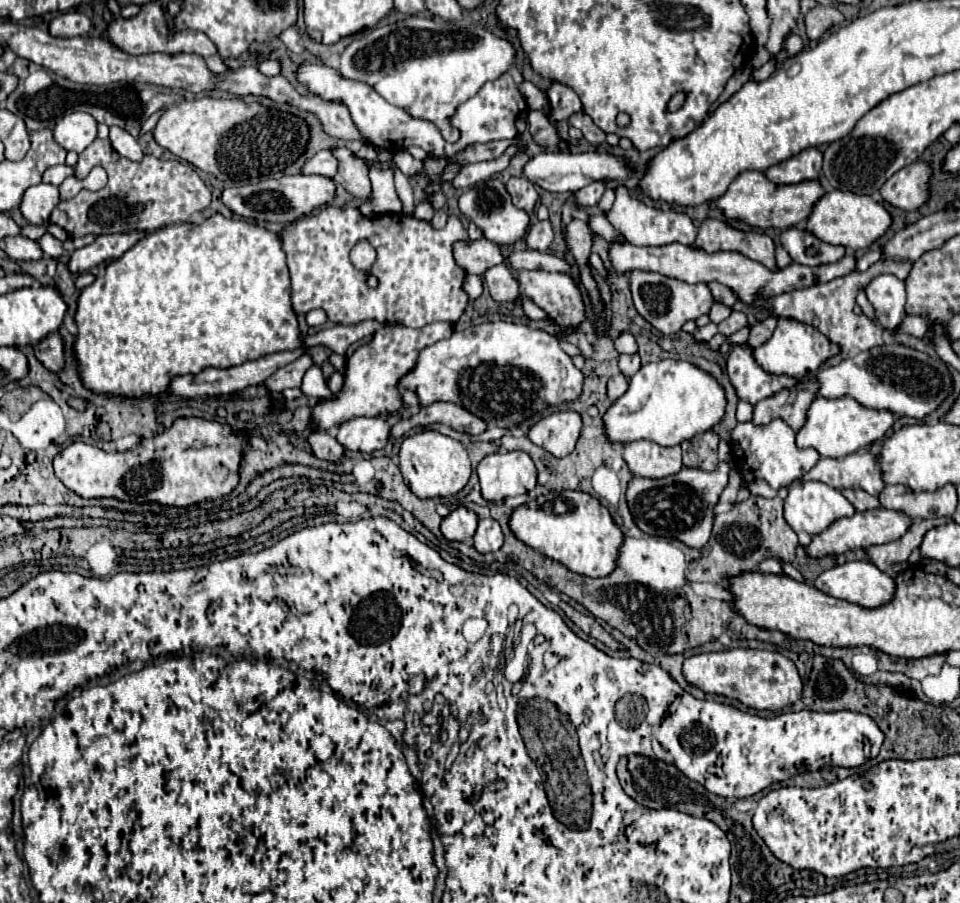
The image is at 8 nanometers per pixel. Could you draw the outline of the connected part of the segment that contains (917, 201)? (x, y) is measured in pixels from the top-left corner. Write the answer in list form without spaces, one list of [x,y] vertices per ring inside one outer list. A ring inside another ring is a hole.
[[[914,162],[892,174],[880,188],[880,194],[902,210],[916,210],[928,200],[928,178],[928,162]]]

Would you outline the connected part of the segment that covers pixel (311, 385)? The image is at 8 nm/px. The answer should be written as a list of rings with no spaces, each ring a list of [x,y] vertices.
[[[310,366],[306,370],[300,390],[304,396],[314,396],[314,398],[330,398],[332,396],[332,392],[326,386],[326,378],[324,378],[320,366]]]

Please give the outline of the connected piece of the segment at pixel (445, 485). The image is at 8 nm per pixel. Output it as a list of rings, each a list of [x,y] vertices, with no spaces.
[[[424,430],[406,436],[402,440],[398,456],[400,456],[400,472],[404,476],[404,482],[418,498],[452,496],[466,486],[472,472],[466,448],[458,440],[434,430]]]

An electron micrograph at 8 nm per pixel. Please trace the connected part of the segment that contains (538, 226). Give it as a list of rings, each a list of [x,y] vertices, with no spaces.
[[[550,220],[536,222],[534,226],[530,226],[530,230],[526,234],[526,244],[532,250],[540,250],[540,252],[548,250],[548,246],[552,244],[552,226],[550,226]]]

